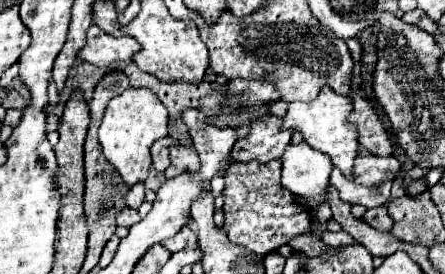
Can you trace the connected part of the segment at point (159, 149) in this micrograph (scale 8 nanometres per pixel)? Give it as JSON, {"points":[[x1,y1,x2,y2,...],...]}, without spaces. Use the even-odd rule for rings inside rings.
{"points":[[163,137,163,139,159,139,159,141,155,141,153,143,153,147,151,147,151,157,153,157,153,167,157,169,157,171,165,171,167,167,169,167,169,153,167,153,167,149,169,149,169,145,175,145,177,141,175,139,171,139,171,137]]}

